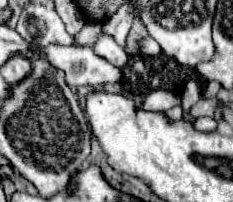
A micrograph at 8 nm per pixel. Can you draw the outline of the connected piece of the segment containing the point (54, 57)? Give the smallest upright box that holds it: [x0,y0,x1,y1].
[46,45,124,89]

